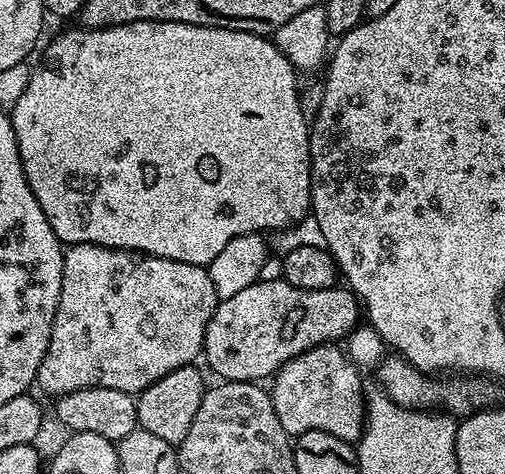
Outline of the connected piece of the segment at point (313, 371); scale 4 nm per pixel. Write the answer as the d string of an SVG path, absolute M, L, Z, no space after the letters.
M337 344L317 345L300 355L296 355L288 363L284 363L281 369L274 374L272 384L274 389L269 390L272 403L276 407L276 415L284 431L291 438L300 436L304 431L328 431L328 435L336 435L340 439L351 443L357 442L361 437L366 424L367 394L362 393L362 377L357 365L350 360L345 348Z

